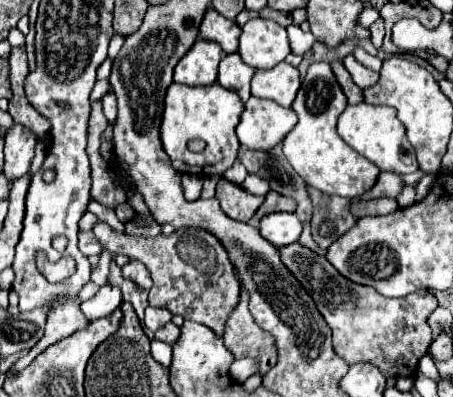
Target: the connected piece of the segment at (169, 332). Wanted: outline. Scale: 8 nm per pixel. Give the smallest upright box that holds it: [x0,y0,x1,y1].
[155,322,180,346]

